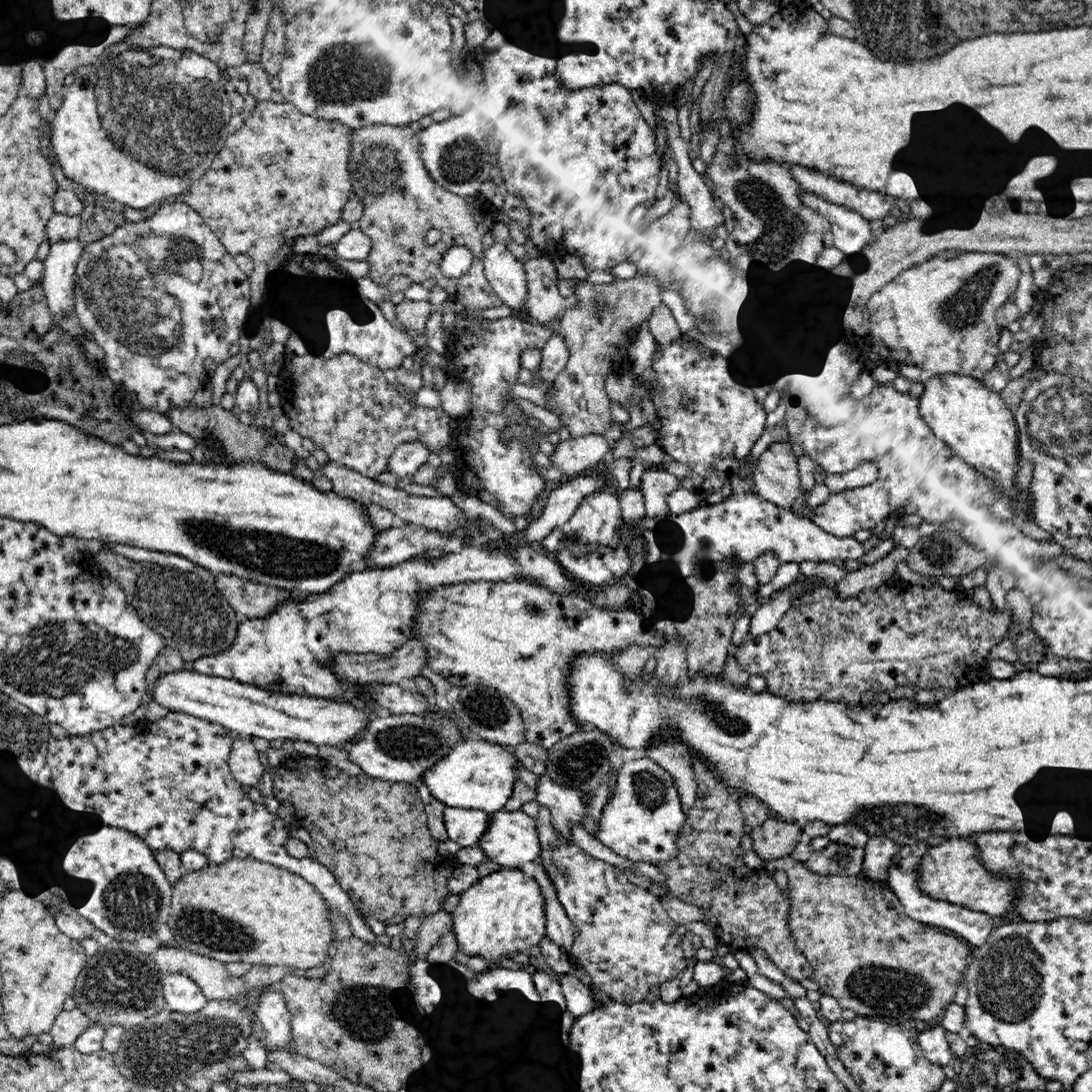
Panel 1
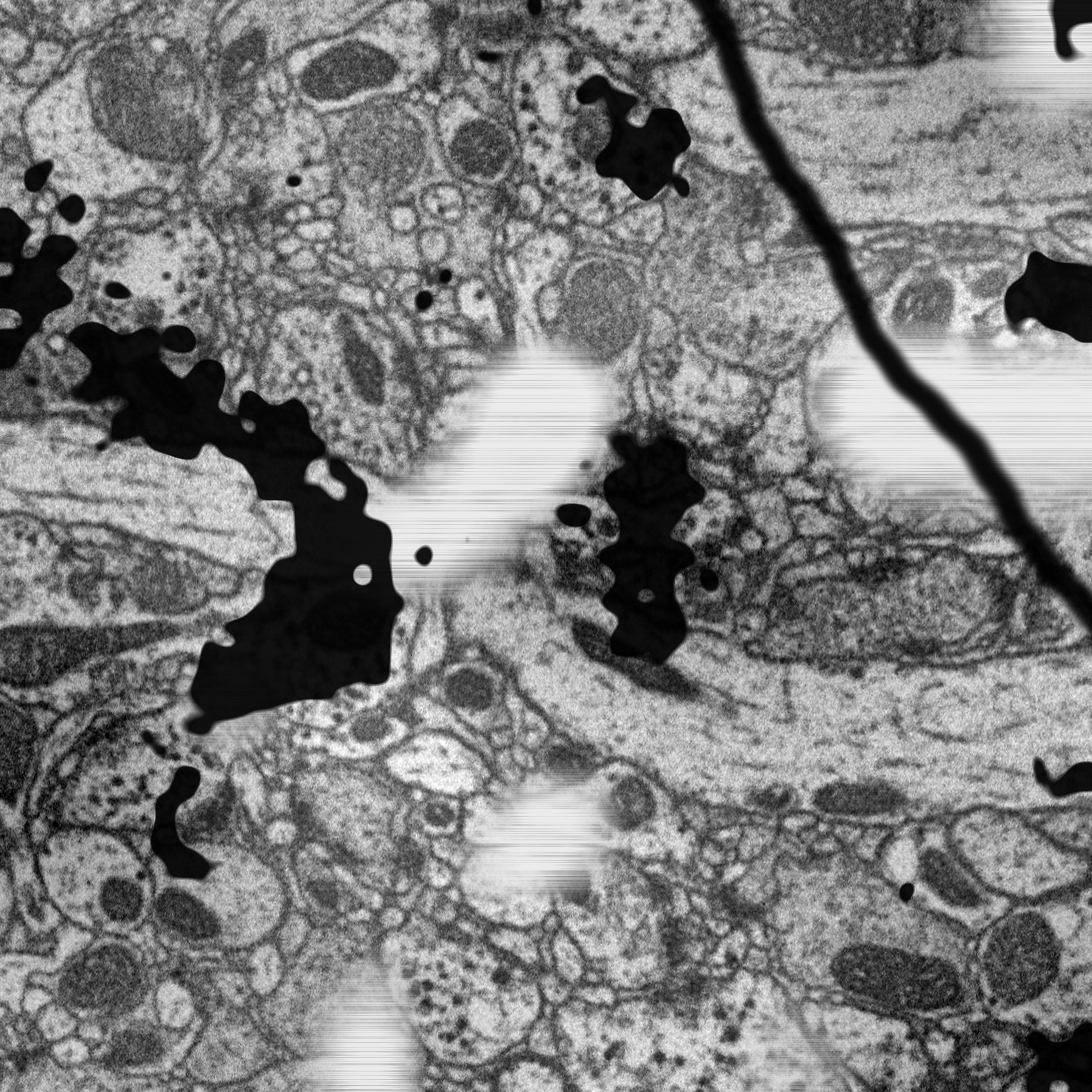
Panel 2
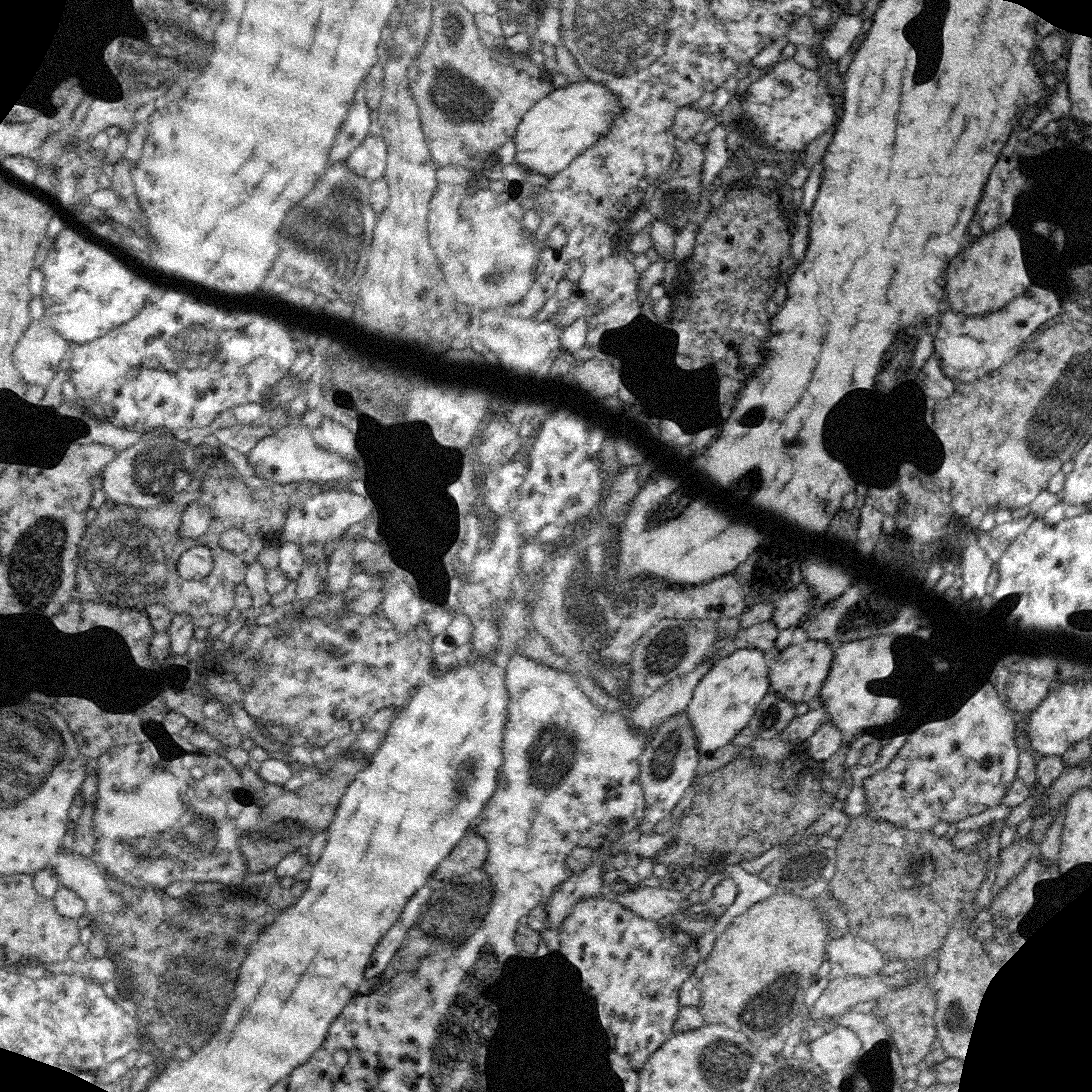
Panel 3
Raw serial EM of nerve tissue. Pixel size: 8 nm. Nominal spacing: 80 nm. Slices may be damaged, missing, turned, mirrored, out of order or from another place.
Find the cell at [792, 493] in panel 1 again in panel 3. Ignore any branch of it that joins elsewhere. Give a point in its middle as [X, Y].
[530, 353]

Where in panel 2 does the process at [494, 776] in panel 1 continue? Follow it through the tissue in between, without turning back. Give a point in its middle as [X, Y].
[435, 760]

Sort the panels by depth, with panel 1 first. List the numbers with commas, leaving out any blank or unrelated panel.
1, 3, 2

